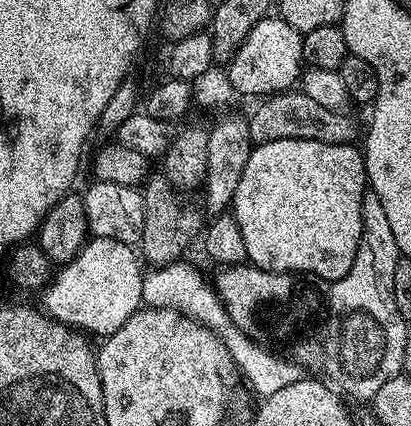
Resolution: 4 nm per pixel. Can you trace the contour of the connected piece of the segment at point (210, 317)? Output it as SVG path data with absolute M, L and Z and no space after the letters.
M187 260L148 269L143 276L143 300L147 306L169 306L173 310L179 310L188 314L194 322L207 326L225 344L231 354L234 369L243 373L244 380L259 393L260 399L273 396L273 392L286 388L288 384L297 384L297 380L304 377L302 366L242 334L227 315L227 309L219 301L214 285L208 279L206 282L202 272L197 267L190 266Z

